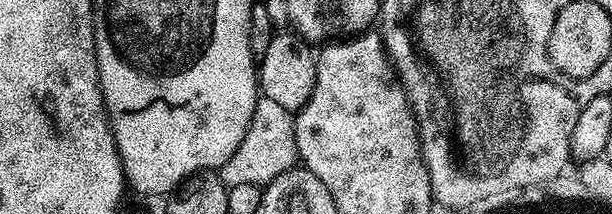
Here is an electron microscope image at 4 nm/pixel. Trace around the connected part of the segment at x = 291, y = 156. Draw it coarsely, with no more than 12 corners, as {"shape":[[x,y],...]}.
{"shape":[[262,97],[223,185],[265,188],[299,162],[295,116]]}

